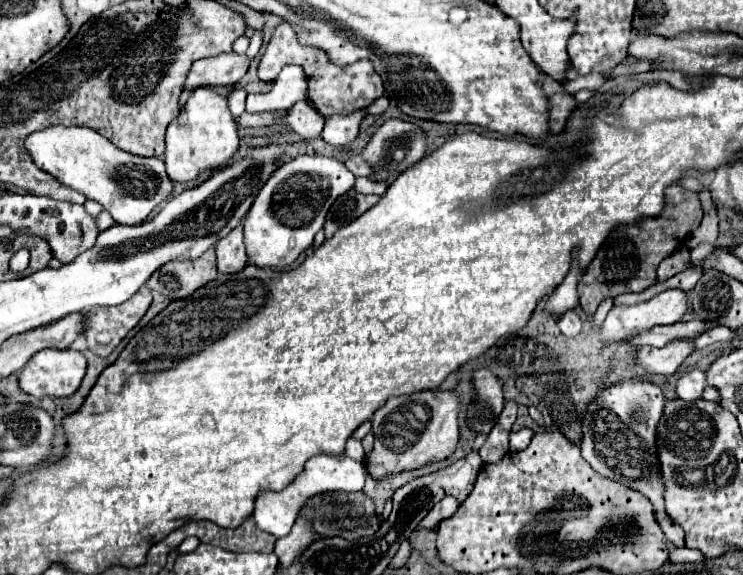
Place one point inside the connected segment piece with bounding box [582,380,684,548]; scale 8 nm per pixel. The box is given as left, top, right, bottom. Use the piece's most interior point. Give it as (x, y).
(619, 426)

